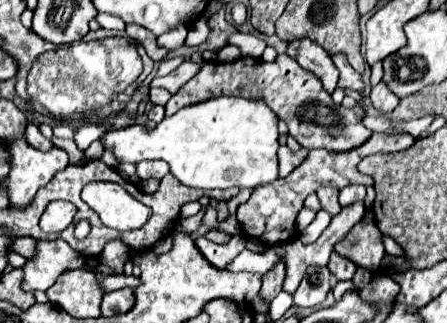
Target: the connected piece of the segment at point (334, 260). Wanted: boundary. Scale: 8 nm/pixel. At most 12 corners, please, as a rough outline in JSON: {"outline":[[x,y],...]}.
{"outline":[[332,253],[328,269],[338,279],[352,279],[358,266]]}

